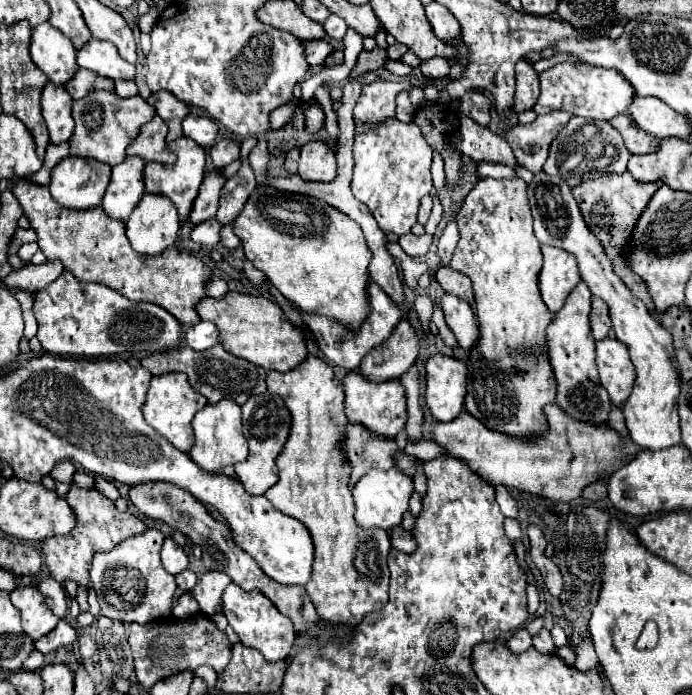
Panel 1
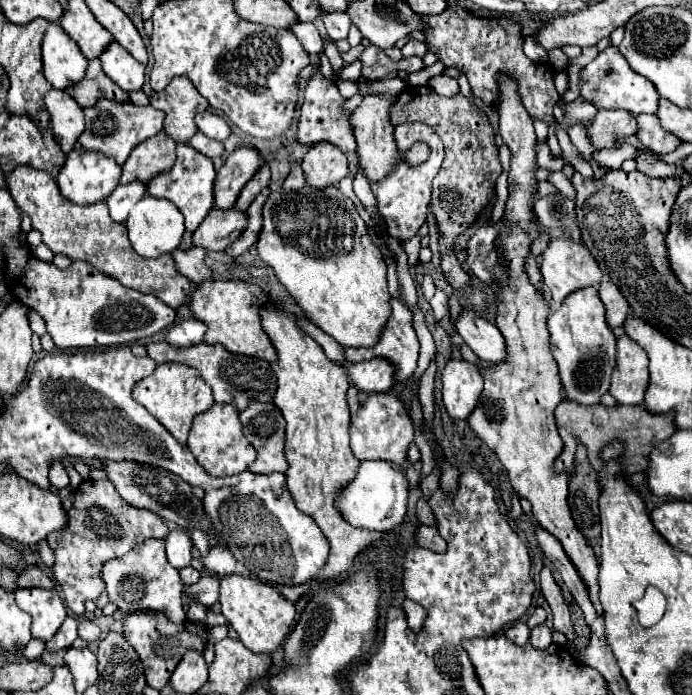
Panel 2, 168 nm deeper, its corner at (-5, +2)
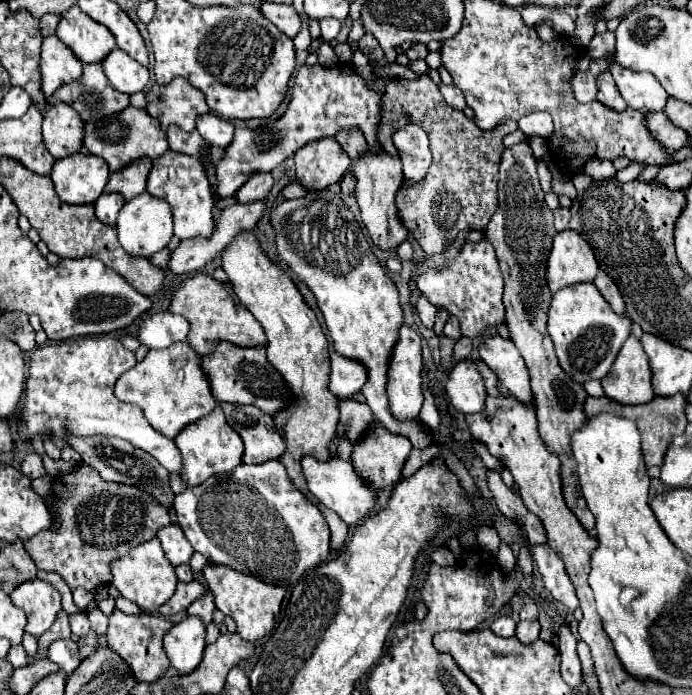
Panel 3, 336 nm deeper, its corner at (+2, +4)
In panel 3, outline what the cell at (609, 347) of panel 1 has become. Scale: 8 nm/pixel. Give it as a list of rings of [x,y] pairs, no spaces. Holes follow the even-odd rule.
[[[631,335],[623,343],[611,371],[601,379],[601,385],[609,399],[625,405],[647,403],[655,397],[651,385],[651,367],[637,337]]]

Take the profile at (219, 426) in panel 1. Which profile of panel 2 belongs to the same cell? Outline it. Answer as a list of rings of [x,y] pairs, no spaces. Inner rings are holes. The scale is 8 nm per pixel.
[[[214,403],[206,413],[194,417],[192,431],[188,435],[188,447],[196,461],[212,475],[212,477],[226,477],[236,475],[248,469],[248,465],[256,459],[256,451],[250,441],[242,433],[242,423],[238,417],[238,409],[234,403]]]

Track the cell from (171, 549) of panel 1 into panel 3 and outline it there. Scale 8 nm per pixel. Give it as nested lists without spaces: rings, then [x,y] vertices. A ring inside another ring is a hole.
[[[175,523],[159,529],[157,539],[161,541],[167,559],[169,559],[171,565],[175,565],[175,567],[187,563],[187,561],[191,559],[191,555],[195,553],[195,549],[193,549],[191,543],[187,541],[183,529],[181,529],[179,525],[175,525]]]

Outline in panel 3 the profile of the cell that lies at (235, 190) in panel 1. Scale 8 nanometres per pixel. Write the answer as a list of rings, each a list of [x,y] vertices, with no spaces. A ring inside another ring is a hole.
[[[255,173],[249,177],[249,181],[237,191],[237,201],[239,203],[251,203],[265,199],[273,187],[273,177],[271,173]]]

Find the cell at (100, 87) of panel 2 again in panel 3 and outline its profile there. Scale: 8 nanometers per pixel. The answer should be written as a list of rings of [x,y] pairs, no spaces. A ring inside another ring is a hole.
[[[85,65],[83,77],[79,81],[61,85],[51,95],[49,105],[59,101],[73,107],[85,123],[121,113],[129,107],[129,95],[111,87],[101,65]]]

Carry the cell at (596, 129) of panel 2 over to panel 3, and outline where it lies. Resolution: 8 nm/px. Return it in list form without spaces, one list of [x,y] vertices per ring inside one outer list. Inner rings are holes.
[[[603,73],[603,77],[599,77],[599,93],[597,93],[597,99],[603,105],[607,105],[607,107],[611,107],[615,111],[623,111],[627,107],[627,103],[623,101],[623,97],[621,97],[621,93],[619,93],[613,77],[611,77],[611,73]]]

